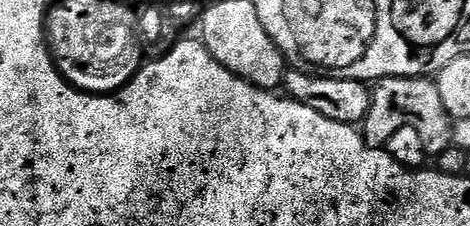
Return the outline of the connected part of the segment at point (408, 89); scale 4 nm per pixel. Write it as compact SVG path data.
M422 77L419 79L382 79L372 88L369 96L369 108L363 124L363 134L368 142L374 145L383 145L399 129L410 127L416 129L427 145L430 156L435 157L443 149L447 149L453 142L454 120L449 110L443 105L443 97L439 95L439 89L432 78Z

